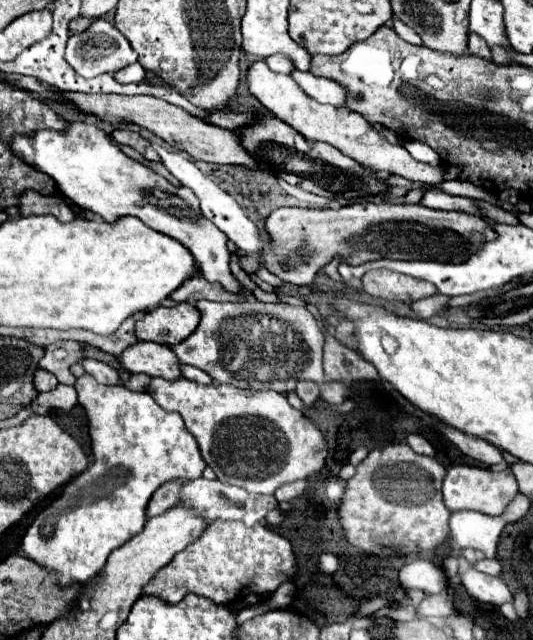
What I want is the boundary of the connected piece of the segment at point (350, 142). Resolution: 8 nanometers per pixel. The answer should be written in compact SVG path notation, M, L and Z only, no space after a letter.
M258 59L248 69L248 89L250 93L268 109L274 113L274 117L282 119L290 127L294 127L298 133L302 133L308 141L324 141L334 147L338 147L344 155L356 159L364 167L372 167L376 171L386 171L392 175L400 175L414 183L426 183L426 185L438 185L442 181L442 169L432 167L428 163L416 161L410 157L410 153L402 145L388 143L368 121L364 121L362 115L346 109L346 107L332 107L322 105L308 97L290 75L274 73L268 69L264 59Z

